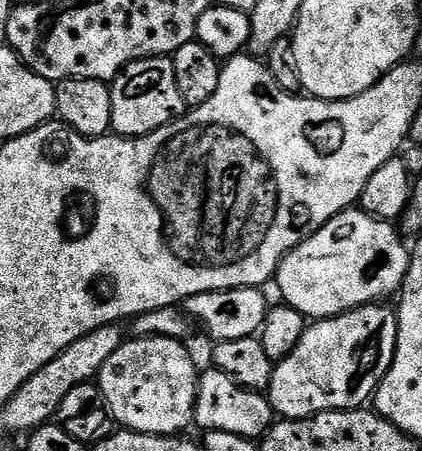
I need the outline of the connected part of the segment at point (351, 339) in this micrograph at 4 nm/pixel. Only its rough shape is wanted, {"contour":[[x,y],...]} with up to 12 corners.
{"contour":[[384,301],[305,326],[272,368],[281,420],[355,411],[398,341]]}

